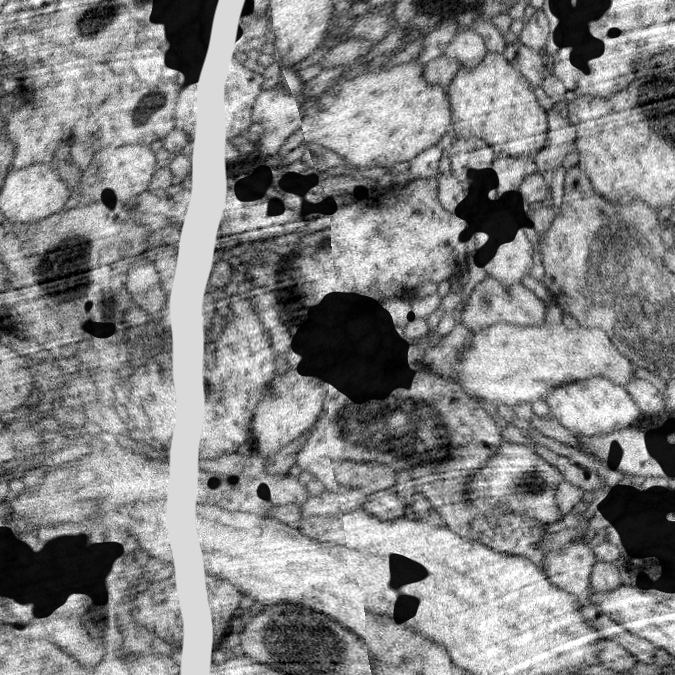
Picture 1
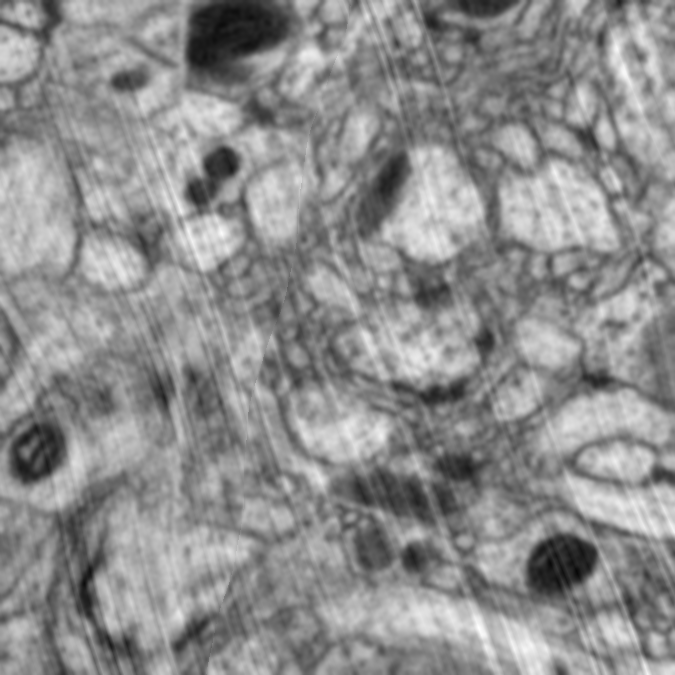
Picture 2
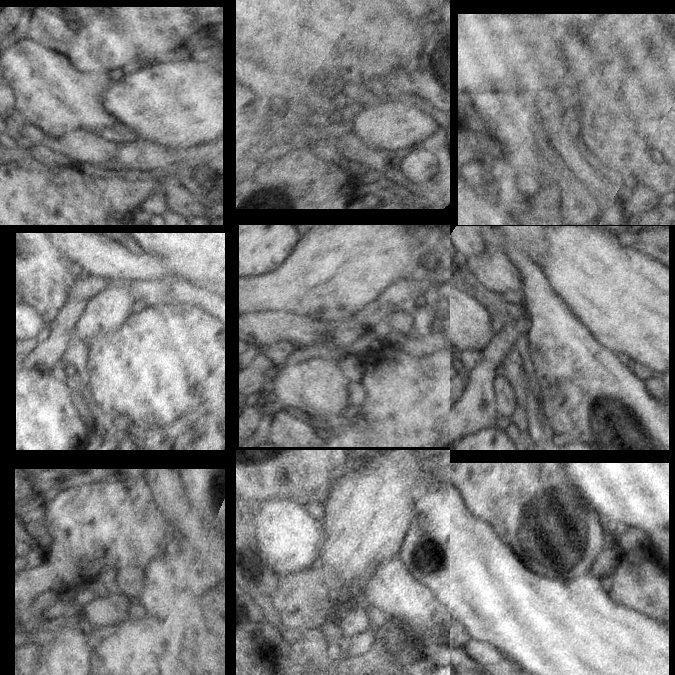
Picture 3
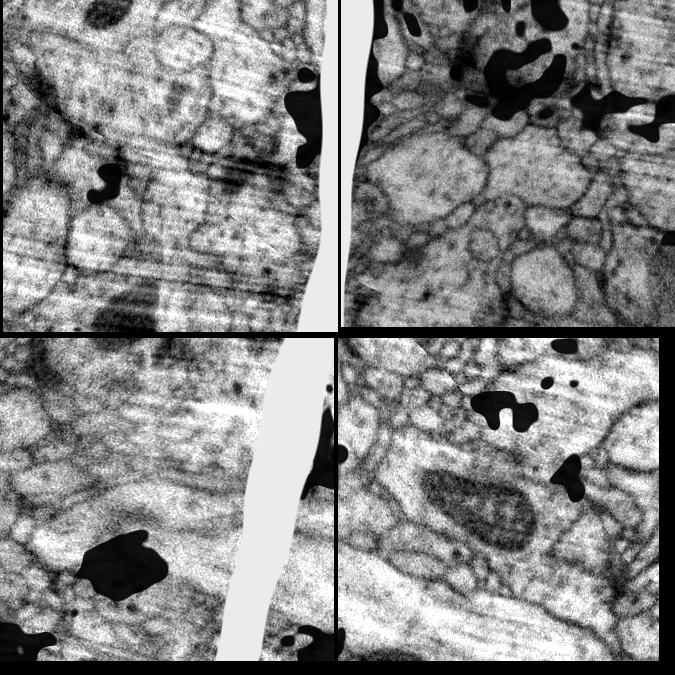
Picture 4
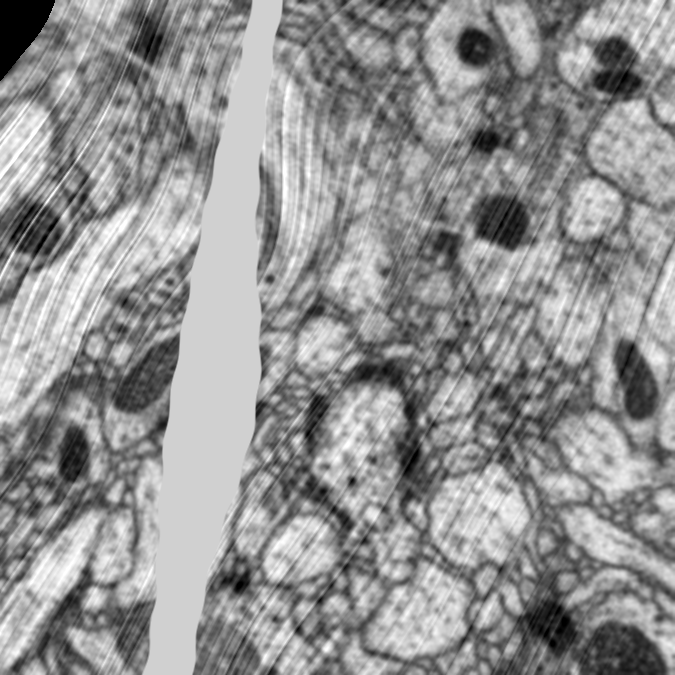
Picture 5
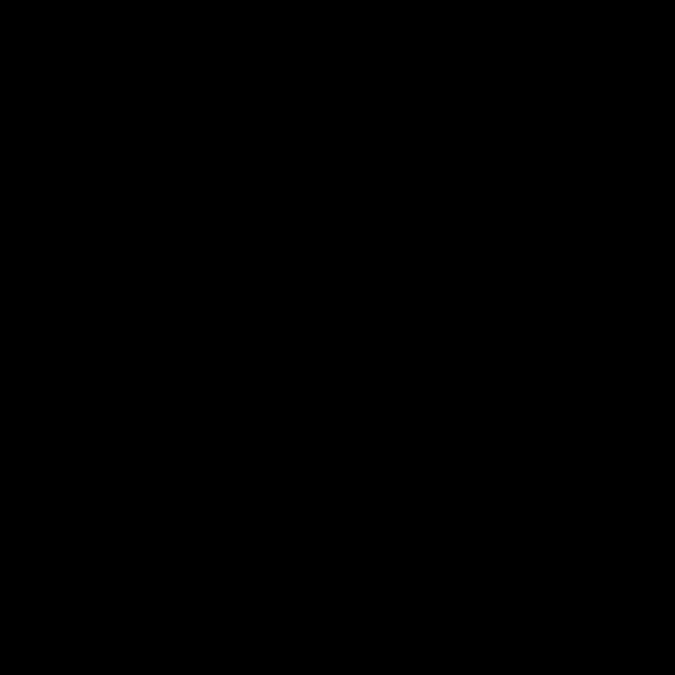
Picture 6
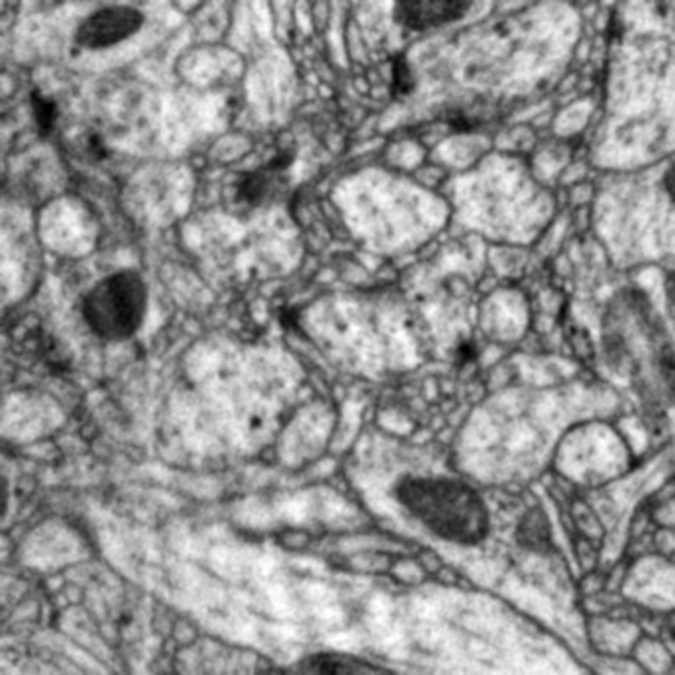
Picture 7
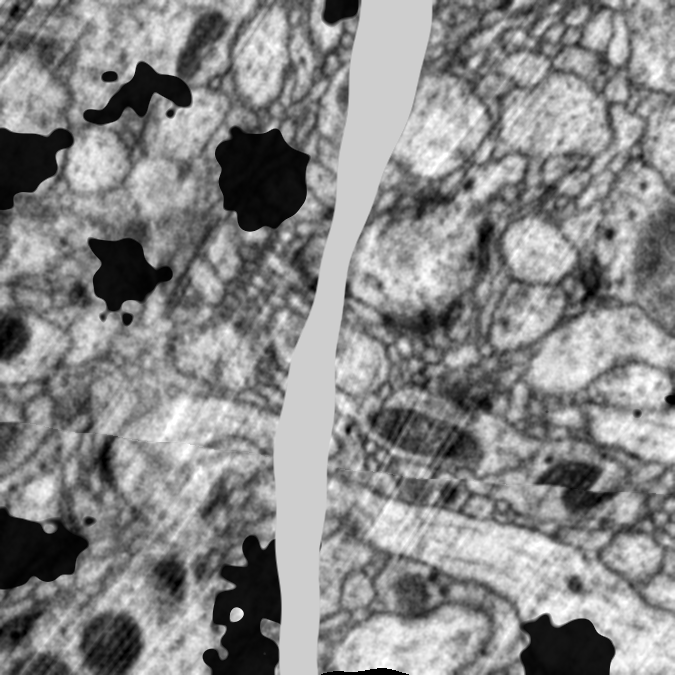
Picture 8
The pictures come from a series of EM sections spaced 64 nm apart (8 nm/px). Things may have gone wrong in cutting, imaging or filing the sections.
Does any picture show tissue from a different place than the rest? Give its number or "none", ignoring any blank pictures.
none

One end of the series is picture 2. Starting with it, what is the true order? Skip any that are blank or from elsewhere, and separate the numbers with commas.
2, 8, 5, 1, 4, 7, 3

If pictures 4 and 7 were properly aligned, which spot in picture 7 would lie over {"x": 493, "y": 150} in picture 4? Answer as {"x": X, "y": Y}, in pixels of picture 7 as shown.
{"x": 452, "y": 185}

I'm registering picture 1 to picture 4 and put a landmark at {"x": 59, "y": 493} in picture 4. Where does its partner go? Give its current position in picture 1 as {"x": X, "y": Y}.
{"x": 35, "y": 459}

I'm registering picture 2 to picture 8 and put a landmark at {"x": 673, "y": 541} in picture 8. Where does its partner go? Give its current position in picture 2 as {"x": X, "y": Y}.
{"x": 655, "y": 624}

